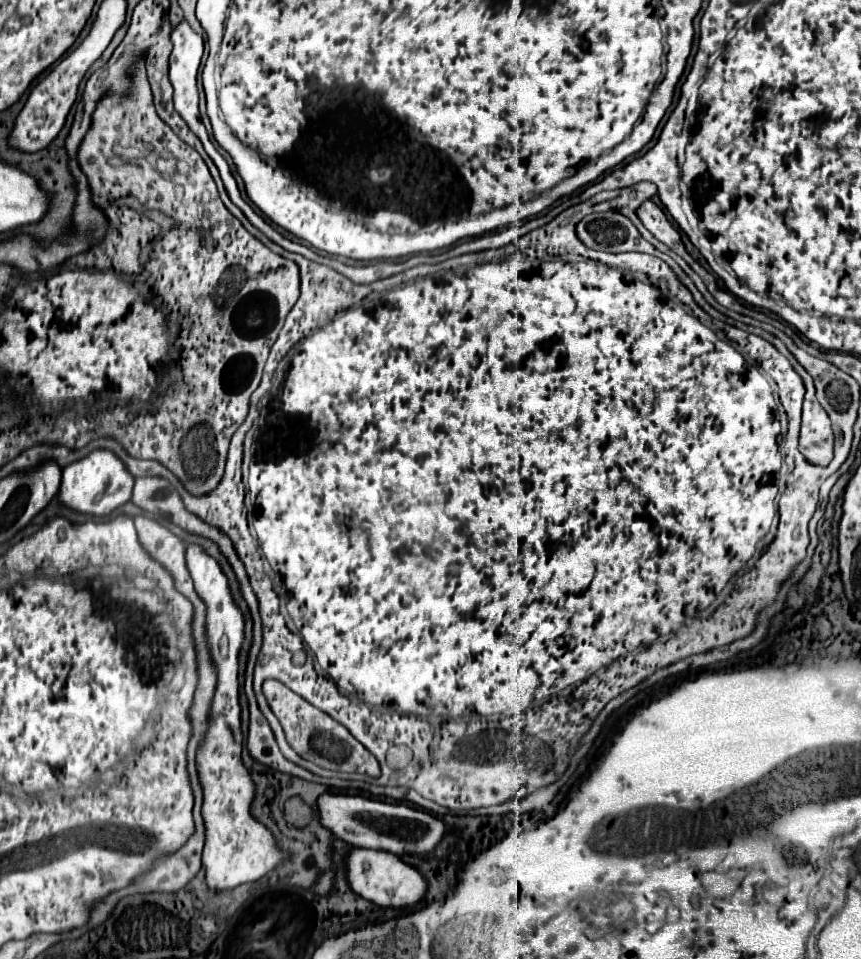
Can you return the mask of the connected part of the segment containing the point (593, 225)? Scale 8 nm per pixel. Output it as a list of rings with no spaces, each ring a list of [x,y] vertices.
[[[617,211],[591,213],[583,217],[577,225],[577,237],[589,249],[597,249],[597,251],[609,251],[609,253],[655,251],[655,247],[641,237],[637,227]]]

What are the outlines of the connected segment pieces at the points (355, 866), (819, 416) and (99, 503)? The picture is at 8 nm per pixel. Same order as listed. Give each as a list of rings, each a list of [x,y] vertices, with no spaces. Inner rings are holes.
[[[351,849],[347,855],[347,881],[349,887],[361,895],[363,899],[369,899],[381,907],[403,907],[417,903],[425,891],[427,883],[419,875],[417,869],[403,863],[397,855],[387,851],[373,851],[373,849]]]
[[[807,377],[805,399],[807,401],[803,405],[799,451],[809,463],[827,467],[833,459],[833,439],[835,437],[833,437],[831,421],[815,397],[815,387],[811,383],[811,377]]]
[[[93,451],[85,459],[75,461],[63,469],[63,479],[57,497],[59,503],[67,509],[73,509],[83,515],[107,517],[131,499],[131,489],[133,489],[133,477],[129,477],[125,465],[111,451]]]

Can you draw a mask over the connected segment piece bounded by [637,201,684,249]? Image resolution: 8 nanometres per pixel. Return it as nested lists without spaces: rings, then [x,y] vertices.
[[[645,201],[639,209],[637,209],[637,217],[641,219],[641,223],[670,249],[673,247],[684,247],[679,231],[671,225],[671,221],[667,219],[667,215],[653,203],[653,201]]]

